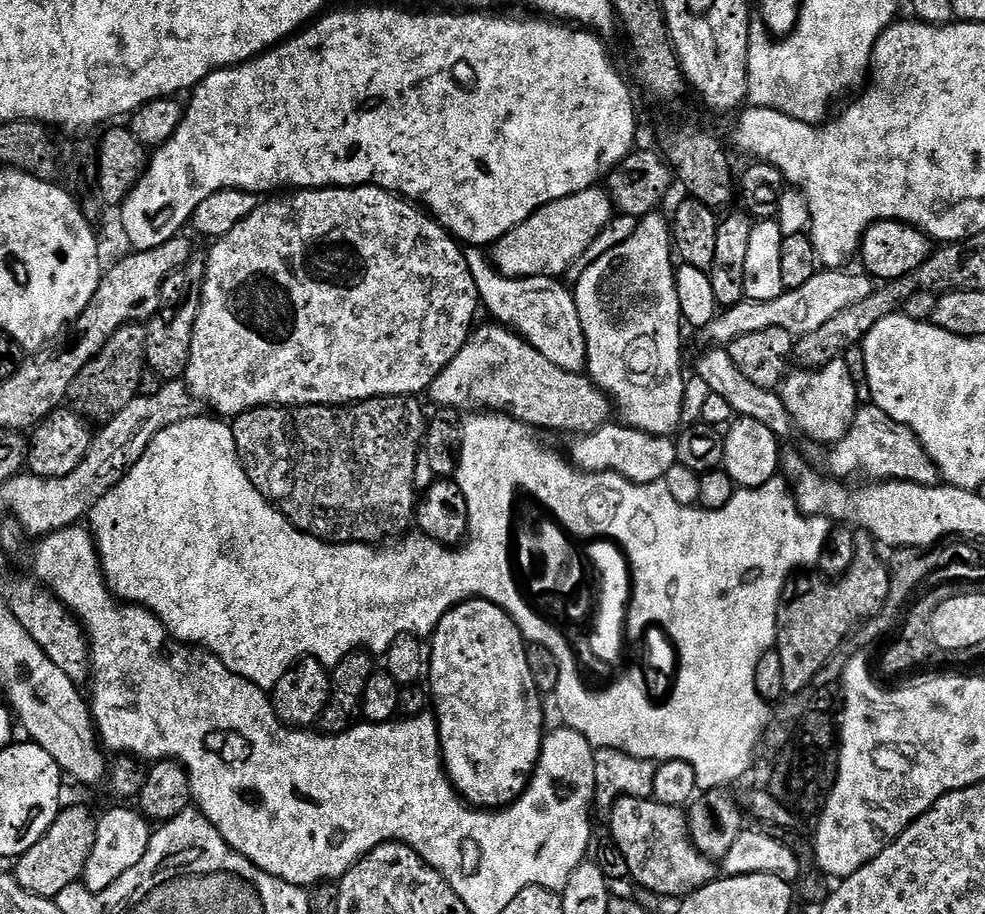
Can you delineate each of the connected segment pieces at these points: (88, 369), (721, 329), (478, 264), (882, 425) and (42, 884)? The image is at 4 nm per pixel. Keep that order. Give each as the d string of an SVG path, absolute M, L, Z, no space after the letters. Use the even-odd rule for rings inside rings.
M143 323L123 324L110 338L110 342L106 342L106 346L102 346L100 353L86 366L82 366L82 374L78 374L78 378L74 378L74 382L70 386L67 403L81 416L92 422L97 422L96 420L107 422L118 414L118 410L130 406L130 402L138 395L139 383L146 369L147 332L148 329Z
M818 270L810 282L803 286L785 290L778 298L770 298L770 302L743 299L738 304L725 307L712 321L702 329L702 336L716 346L733 344L742 334L755 334L758 330L781 328L793 338L806 334L814 334L821 326L826 326L830 318L842 314L842 310L850 310L858 302L870 298L874 290L873 277L849 270Z
M472 246L464 257L474 274L474 286L480 295L483 311L488 311L493 321L511 328L538 354L550 358L562 370L583 373L588 366L588 347L582 322L578 318L575 295L559 279L551 276L503 276L492 263L483 247Z
M857 407L848 433L827 449L828 457L823 465L827 475L841 482L851 481L851 476L865 476L868 482L909 480L912 484L941 483L940 471L933 465L919 438L905 424L894 422L894 418L882 409L867 407Z
M68 805L61 809L51 824L50 830L26 854L15 861L14 875L27 892L54 898L66 890L66 886L77 883L84 875L84 867L94 848L97 817L84 806Z

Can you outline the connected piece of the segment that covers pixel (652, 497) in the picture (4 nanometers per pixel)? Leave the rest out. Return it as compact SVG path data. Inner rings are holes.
M488 410L483 414L465 415L462 420L464 429L462 454L454 479L466 498L468 535L459 545L458 550L455 547L434 542L423 534L415 534L416 536L408 534L387 546L330 544L327 540L320 540L317 536L307 536L304 532L298 531L280 513L279 508L257 490L242 466L231 427L223 419L207 420L206 416L201 414L194 418L186 418L186 422L174 422L174 426L166 426L166 430L159 432L154 442L146 446L142 458L138 458L136 465L120 477L119 482L92 507L90 513L90 521L92 520L90 531L100 553L100 567L104 570L113 596L130 604L139 604L140 607L154 613L166 626L169 634L179 643L199 646L205 652L213 652L217 660L222 661L230 671L238 674L243 680L249 680L251 684L259 688L271 690L292 669L293 664L305 658L317 660L325 668L331 670L351 652L364 649L372 654L377 654L376 652L384 654L394 642L394 638L399 636L411 634L421 638L431 637L440 624L441 618L456 605L463 604L466 600L489 600L491 604L498 605L518 625L520 633L523 634L528 644L540 643L550 650L551 654L554 654L560 671L554 699L560 707L560 716L564 719L561 721L578 734L582 734L582 738L589 740L593 749L613 748L631 756L637 756L639 760L655 762L681 760L694 766L696 786L700 790L727 789L732 786L728 784L742 779L751 770L752 759L756 756L756 747L759 746L760 739L764 736L764 727L768 724L768 708L770 708L769 701L762 699L756 689L758 662L762 654L773 651L776 643L776 615L790 578L795 577L801 571L800 567L808 570L811 569L808 568L811 564L812 567L819 565L822 550L834 530L833 521L827 516L807 517L804 515L804 511L796 505L793 489L787 479L777 478L757 488L740 488L730 498L730 502L726 502L726 506L713 512L699 506L684 507L674 500L664 482L635 484L633 480L619 476L617 472L577 468L571 459L564 457L563 460L554 449L547 448L542 441L536 440L537 433L529 425L507 414ZM516 488L529 488L532 492L536 492L536 496L540 496L540 500L544 500L544 504L548 504L548 508L552 508L552 512L556 512L556 516L560 516L560 520L564 520L568 528L576 528L576 532L608 532L608 536L620 536L620 540L628 544L628 552L632 552L632 560L636 560L637 617L649 616L652 620L660 620L668 624L668 628L672 628L672 633L676 635L676 640L680 640L680 652L684 652L684 676L680 680L680 692L676 692L676 700L672 700L668 708L648 708L648 700L645 701L644 697L637 695L638 686L633 681L623 680L597 688L589 686L585 677L573 668L572 656L568 656L568 648L564 648L564 640L560 640L560 636L556 636L552 628L540 624L540 620L536 620L536 616L532 616L532 612L528 612L528 608L520 604L520 596L516 596L516 588L512 588L512 580L508 580L508 556L504 556L504 548L508 548L508 508L512 508L512 496L518 496Z

